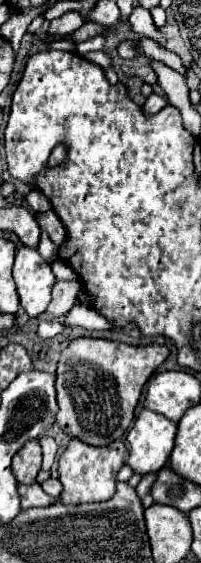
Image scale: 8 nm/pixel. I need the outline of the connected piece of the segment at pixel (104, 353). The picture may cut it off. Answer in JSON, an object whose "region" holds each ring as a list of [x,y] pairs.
{"region":[[[90,337],[70,341],[70,345],[62,351],[56,369],[56,423],[68,435],[78,437],[88,445],[102,447],[120,439],[134,419],[142,387],[168,355],[170,351],[166,345],[134,347]]]}

